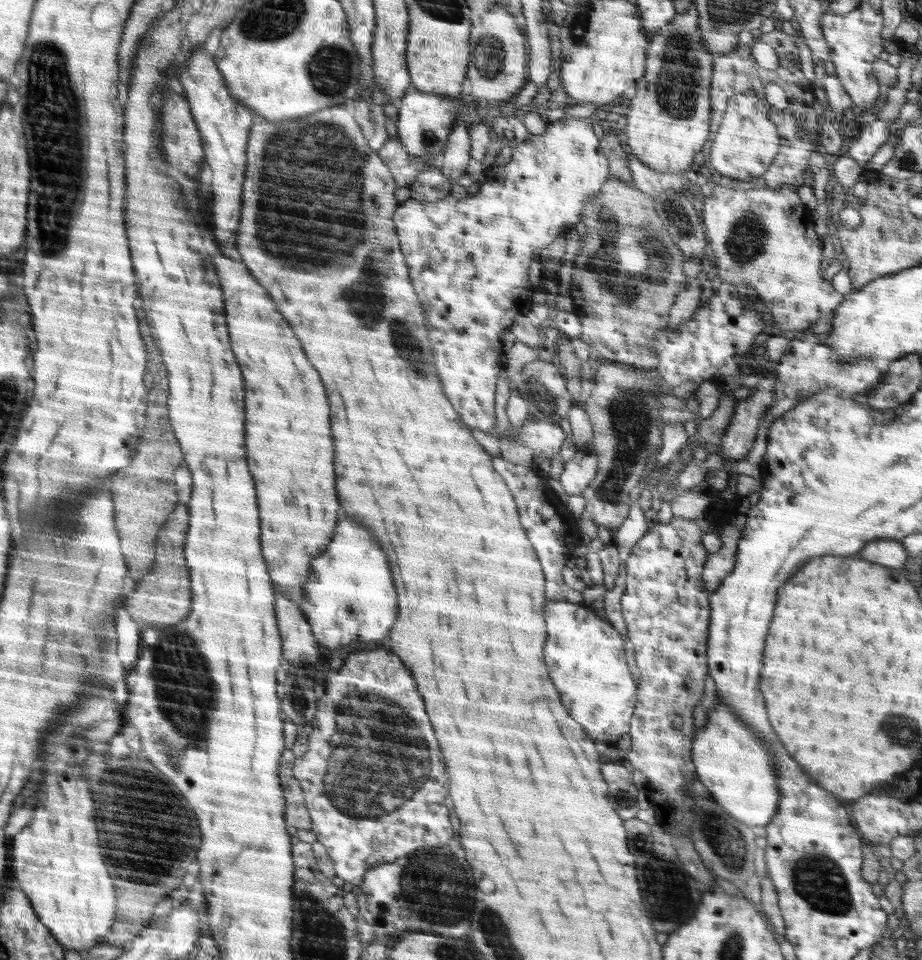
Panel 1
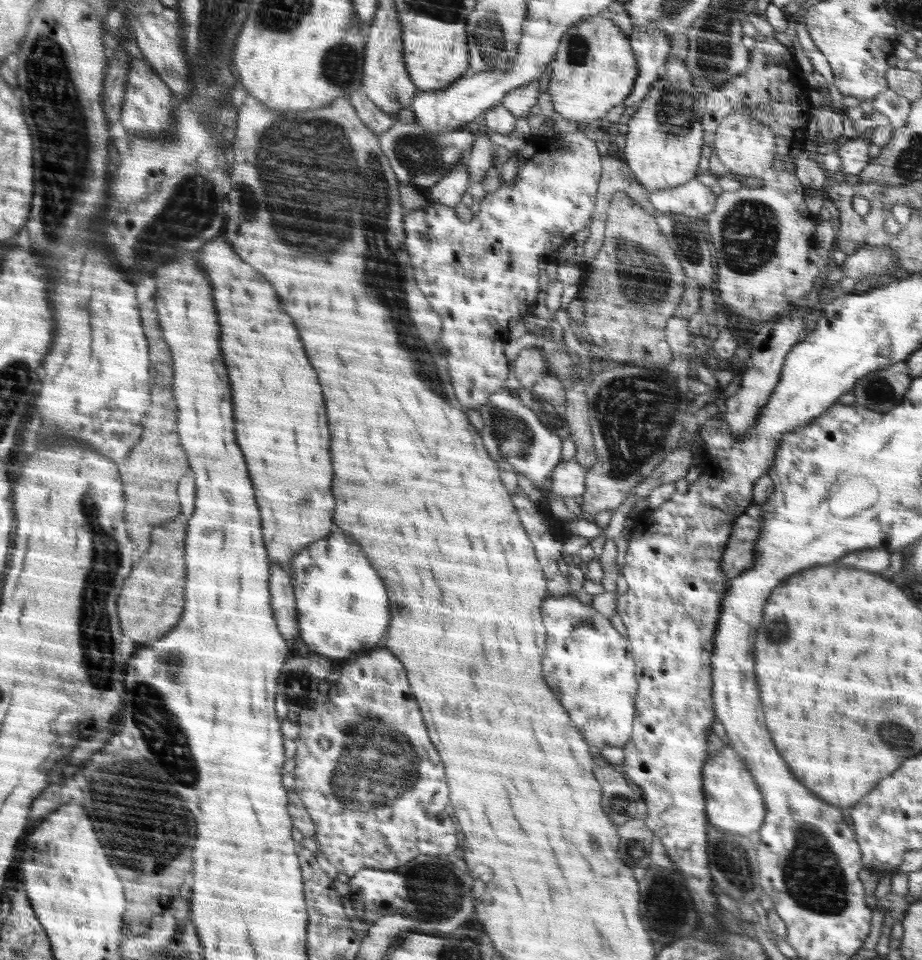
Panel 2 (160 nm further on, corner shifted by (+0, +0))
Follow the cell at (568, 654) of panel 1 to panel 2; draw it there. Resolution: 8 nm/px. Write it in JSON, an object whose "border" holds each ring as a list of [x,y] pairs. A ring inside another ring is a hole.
{"border":[[[576,596],[550,597],[546,606],[541,606],[541,614],[546,614],[546,630],[550,630],[550,642],[545,642],[546,658],[542,658],[542,666],[546,666],[546,682],[550,682],[550,691],[562,698],[562,706],[570,710],[570,718],[574,718],[574,726],[586,734],[590,746],[606,748],[616,746],[623,748],[633,734],[632,718],[634,718],[634,698],[636,681],[639,678],[636,660],[633,658],[629,639],[616,632],[606,615],[602,616],[592,605],[585,605]]]}

